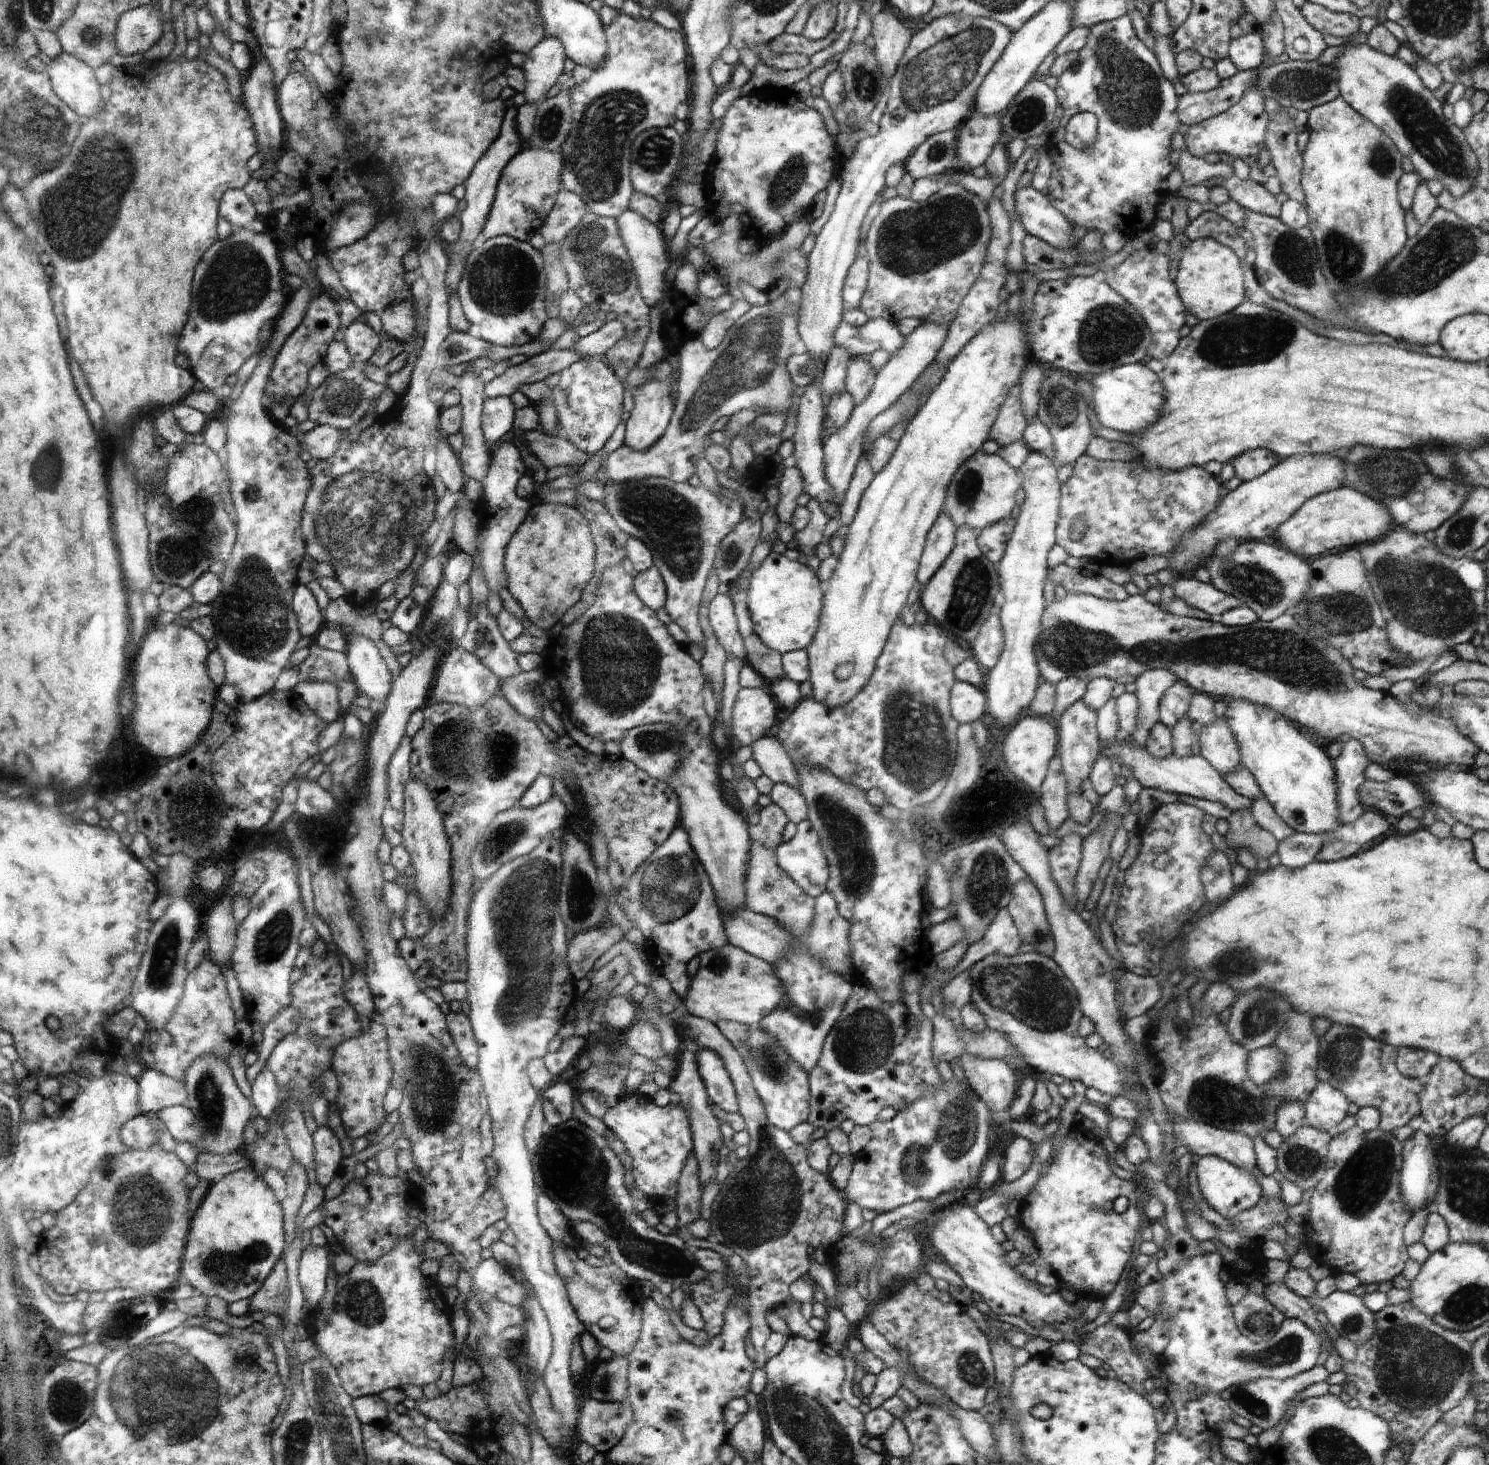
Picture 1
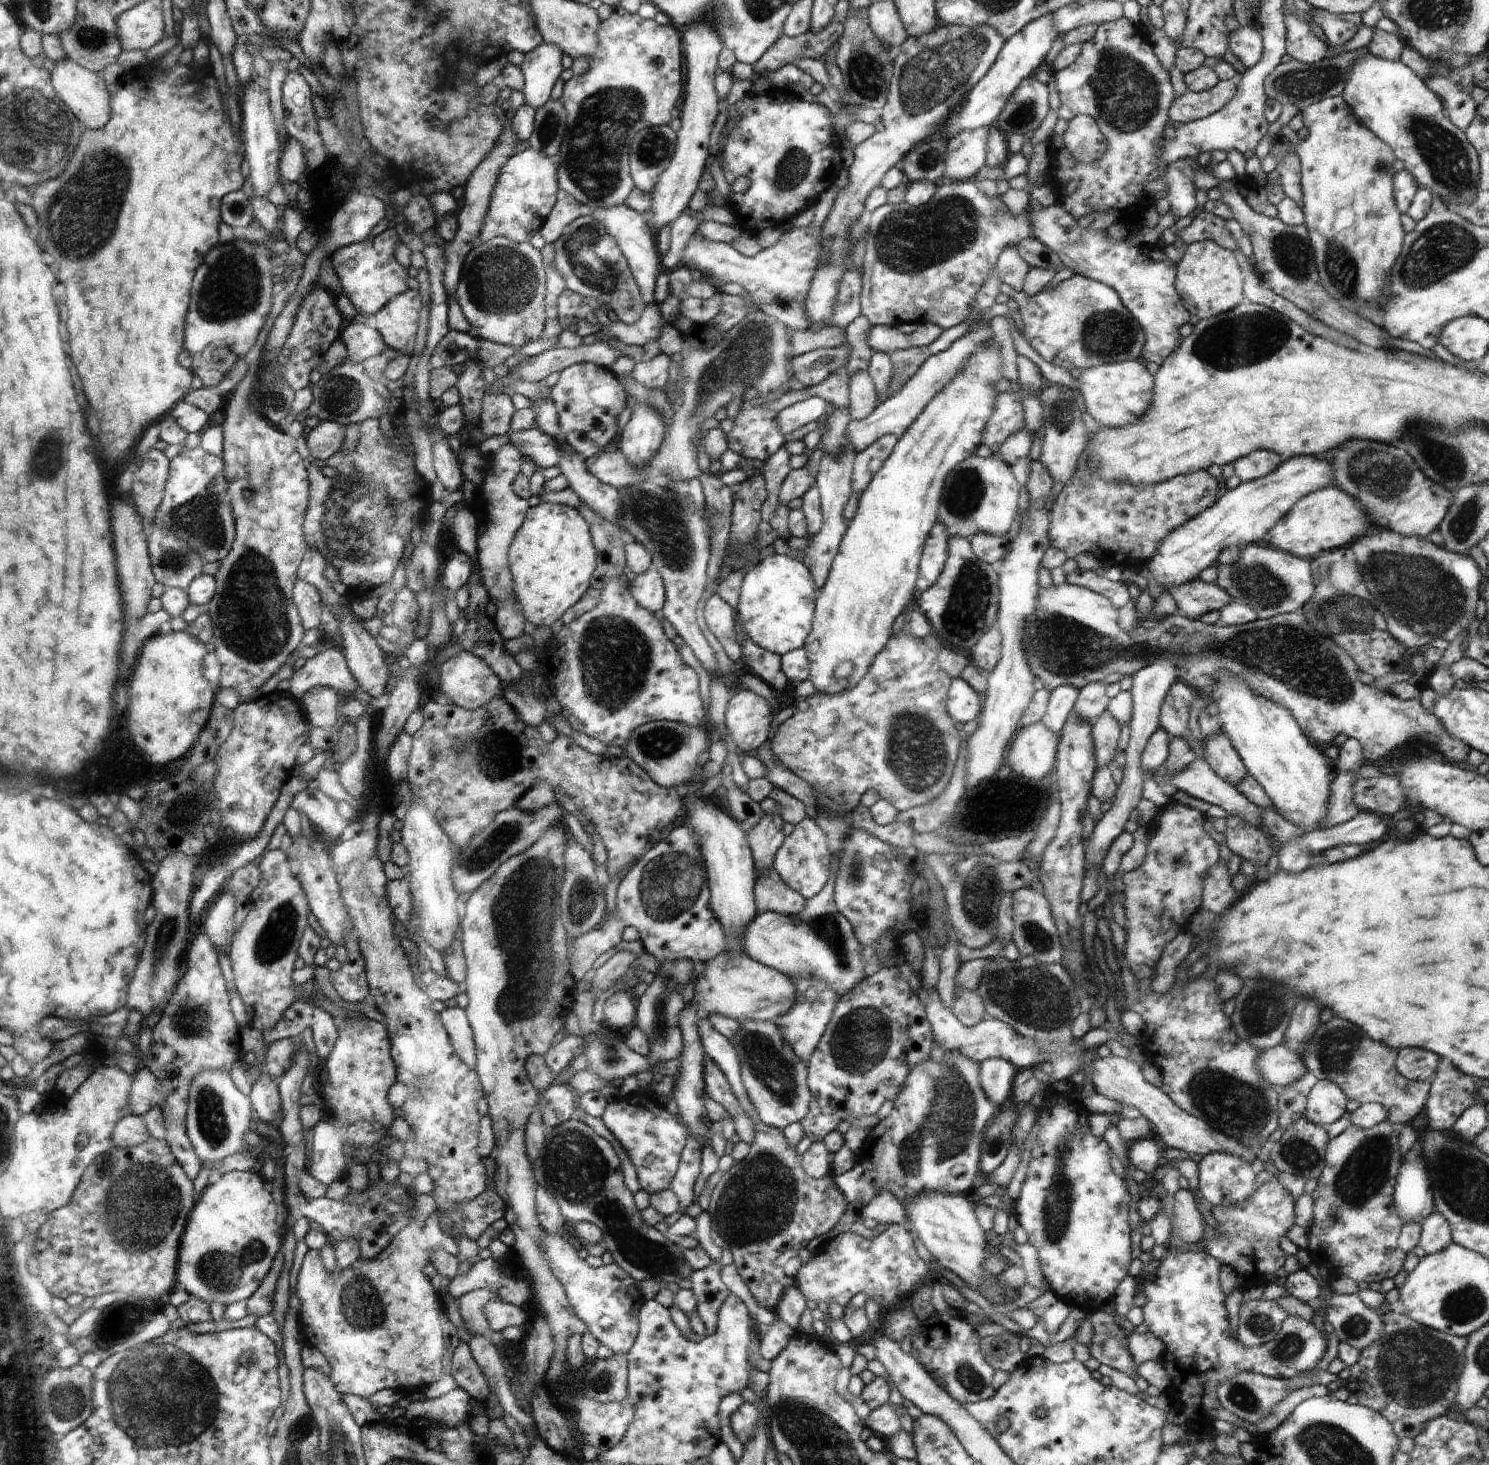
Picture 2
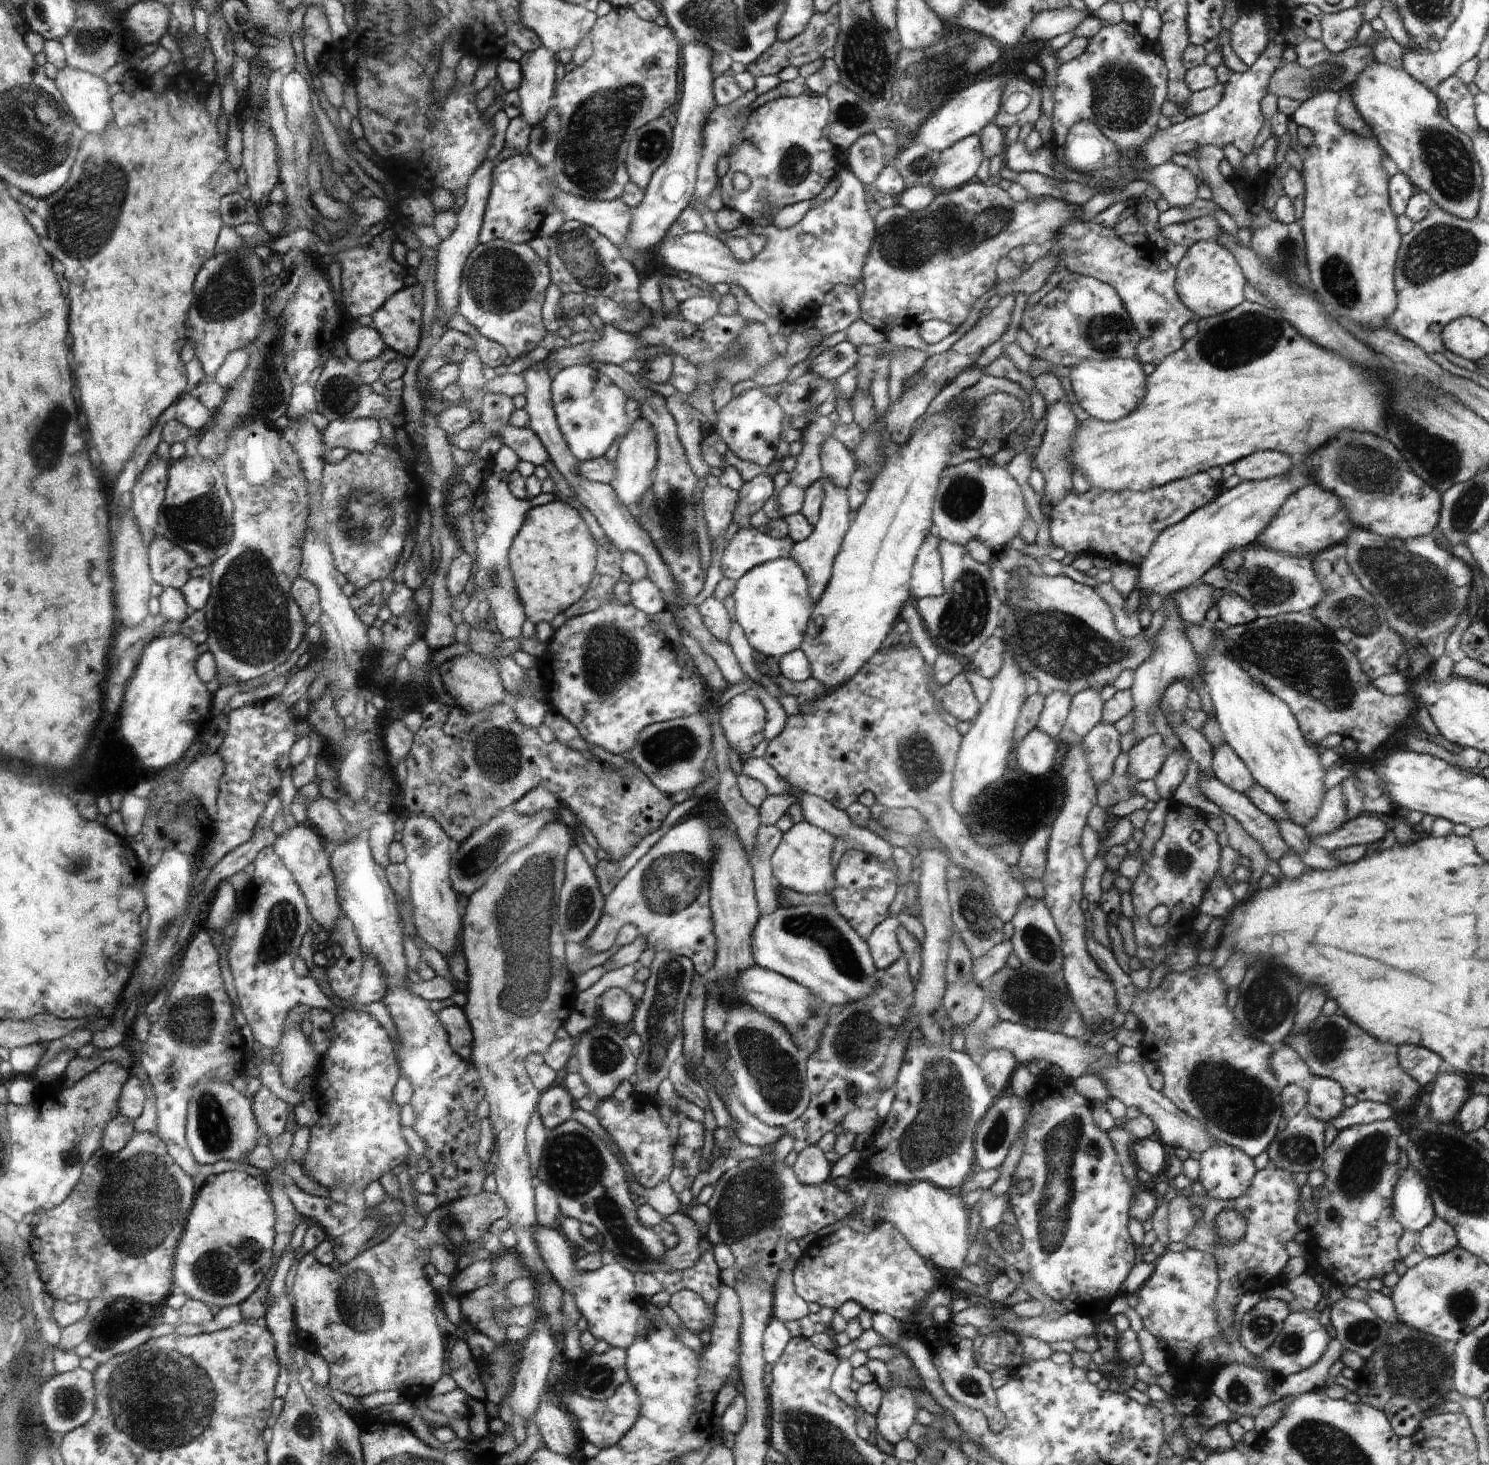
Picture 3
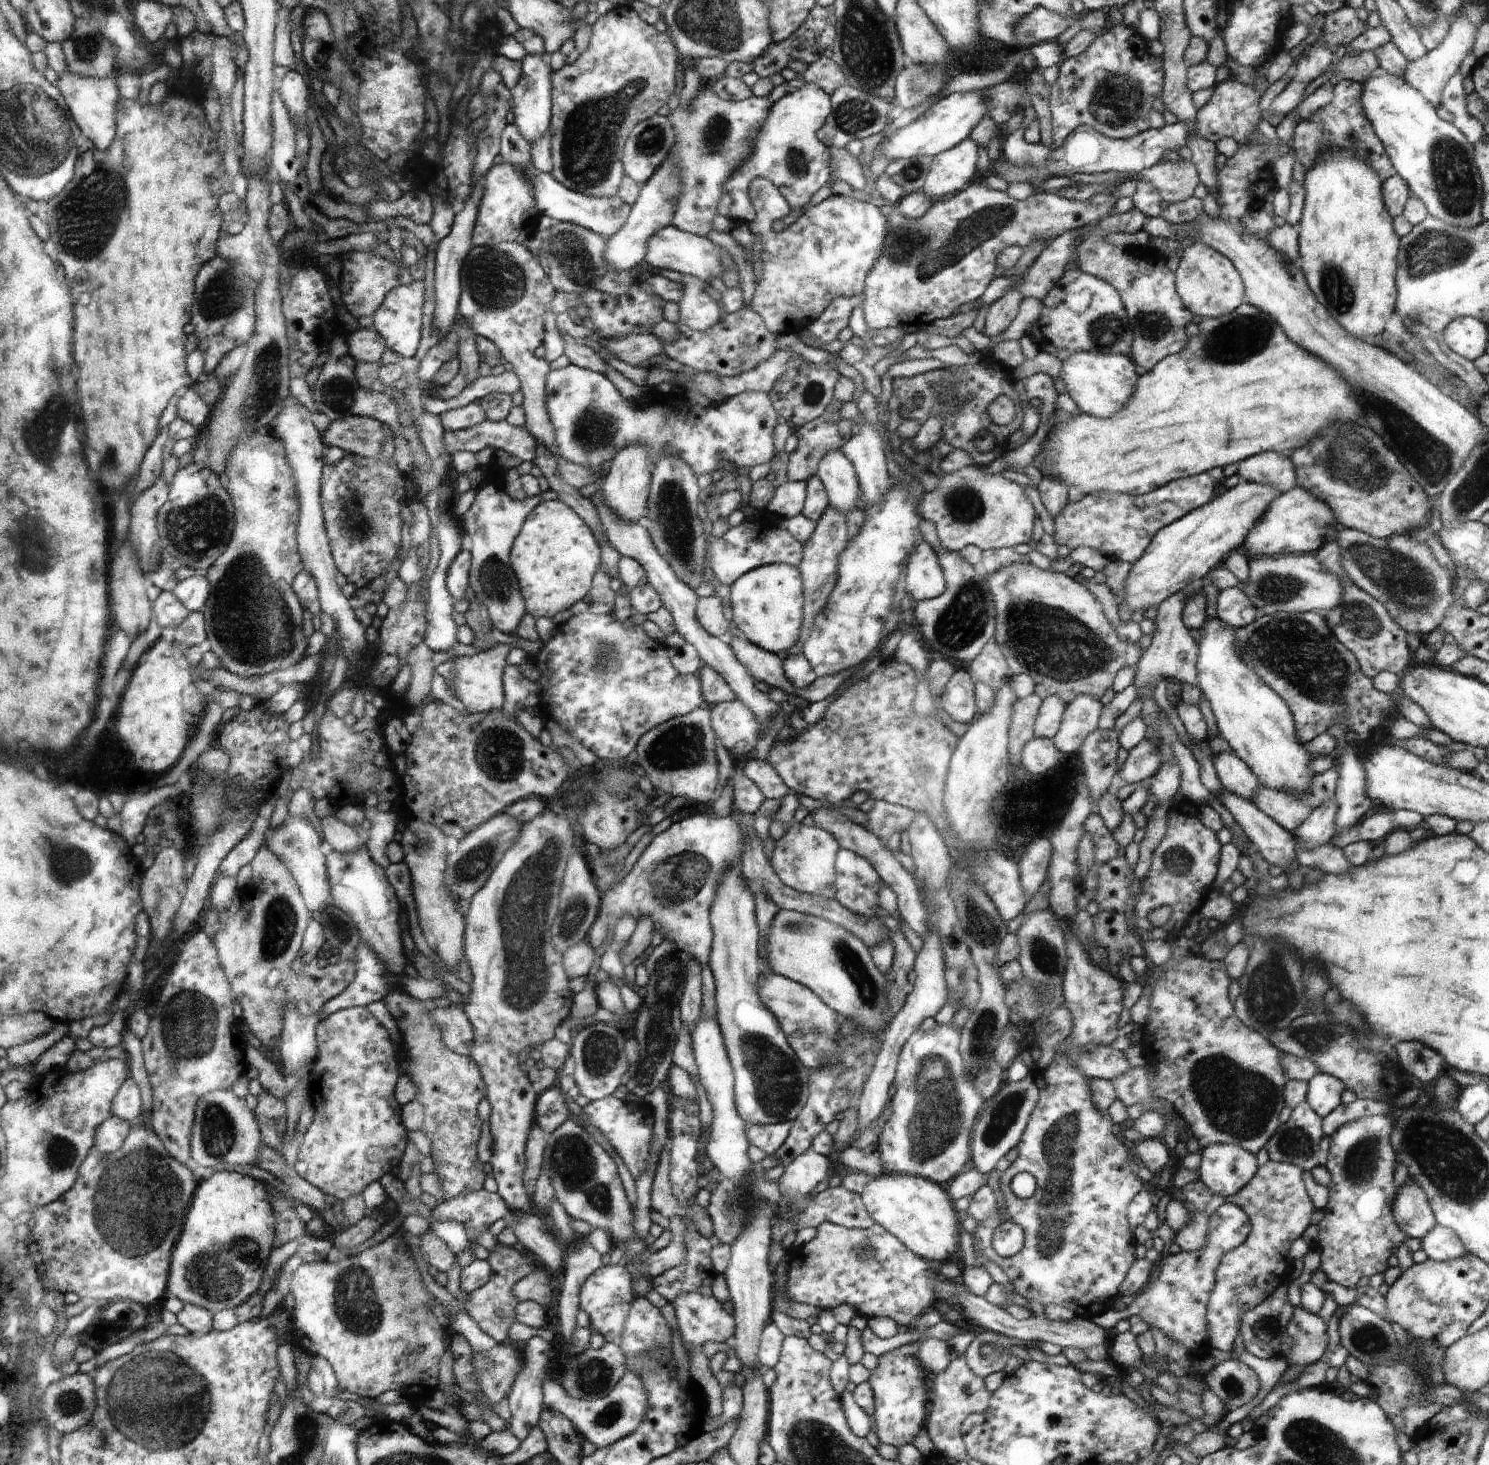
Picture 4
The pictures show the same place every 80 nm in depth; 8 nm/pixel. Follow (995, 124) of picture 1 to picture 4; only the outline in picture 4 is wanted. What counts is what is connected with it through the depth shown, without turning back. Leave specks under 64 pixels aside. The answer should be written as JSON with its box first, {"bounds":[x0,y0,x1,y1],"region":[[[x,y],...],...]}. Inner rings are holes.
{"bounds":[921,137,978,201],"region":[[[968,137],[956,146],[934,155],[921,190],[936,201],[965,189],[976,174],[978,148]]]}

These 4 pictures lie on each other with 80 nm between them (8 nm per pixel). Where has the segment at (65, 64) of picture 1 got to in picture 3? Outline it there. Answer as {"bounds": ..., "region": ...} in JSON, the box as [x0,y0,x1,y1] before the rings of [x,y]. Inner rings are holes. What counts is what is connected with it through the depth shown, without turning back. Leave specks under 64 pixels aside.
{"bounds":[56,66,112,134],"region":[[[66,66],[58,70],[56,82],[80,128],[102,134],[112,122],[108,84],[102,77]]]}

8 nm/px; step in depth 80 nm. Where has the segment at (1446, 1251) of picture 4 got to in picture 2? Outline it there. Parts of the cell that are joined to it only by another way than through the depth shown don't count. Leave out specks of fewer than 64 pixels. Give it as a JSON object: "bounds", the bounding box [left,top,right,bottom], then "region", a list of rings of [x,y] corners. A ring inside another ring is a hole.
{"bounds":[1419,1211,1452,1254],"region":[[[1438,1211],[1432,1212],[1421,1222],[1419,1245],[1426,1254],[1444,1250],[1452,1242],[1448,1221]]]}

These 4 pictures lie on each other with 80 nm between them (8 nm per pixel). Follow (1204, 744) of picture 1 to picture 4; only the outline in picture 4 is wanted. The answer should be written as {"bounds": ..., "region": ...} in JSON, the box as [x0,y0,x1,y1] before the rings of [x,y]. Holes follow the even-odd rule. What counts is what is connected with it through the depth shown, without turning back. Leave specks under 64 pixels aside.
{"bounds":[1213,752,1264,801],"region":[[[1221,752],[1213,765],[1225,791],[1250,801],[1258,788],[1264,787],[1250,767],[1235,754]]]}

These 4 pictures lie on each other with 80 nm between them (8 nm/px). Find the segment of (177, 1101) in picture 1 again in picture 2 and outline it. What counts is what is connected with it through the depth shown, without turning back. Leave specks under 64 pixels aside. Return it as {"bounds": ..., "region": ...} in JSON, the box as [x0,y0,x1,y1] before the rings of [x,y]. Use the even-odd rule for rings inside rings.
{"bounds":[131,1068,167,1115],"region":[[[146,1068],[136,1070],[135,1084],[131,1090],[131,1106],[136,1115],[143,1115],[152,1107],[162,1107],[167,1101],[167,1092],[160,1081]]]}

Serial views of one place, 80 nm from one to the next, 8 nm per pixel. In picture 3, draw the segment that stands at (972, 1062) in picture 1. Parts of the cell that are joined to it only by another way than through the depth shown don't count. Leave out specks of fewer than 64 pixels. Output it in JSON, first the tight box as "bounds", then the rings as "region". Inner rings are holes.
{"bounds":[980,1048,1017,1097],"region":[[[996,1048],[992,1052],[988,1052],[984,1056],[984,1060],[980,1061],[980,1066],[984,1070],[984,1074],[988,1076],[988,1086],[992,1086],[992,1090],[996,1090],[996,1097],[1009,1090],[1010,1076],[1017,1066],[1017,1061],[1008,1048]]]}

